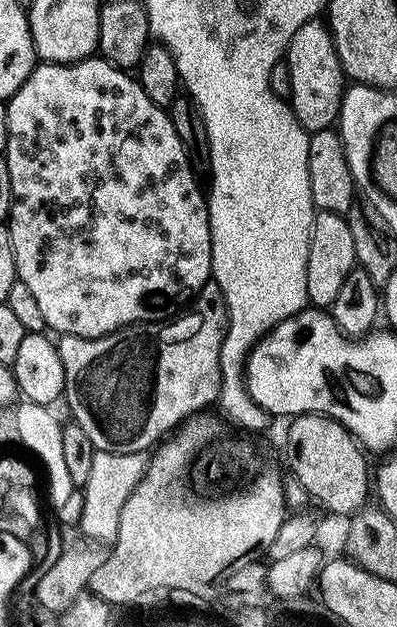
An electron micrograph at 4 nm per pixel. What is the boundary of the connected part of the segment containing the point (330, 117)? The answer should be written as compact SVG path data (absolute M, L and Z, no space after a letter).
M321 19L303 23L303 27L299 27L295 35L291 35L291 43L283 60L290 69L291 79L291 93L287 101L297 122L309 133L330 128L336 122L337 113L341 109L341 95L347 88L347 78L341 70L328 24Z

